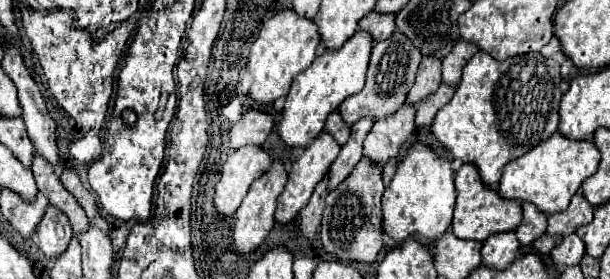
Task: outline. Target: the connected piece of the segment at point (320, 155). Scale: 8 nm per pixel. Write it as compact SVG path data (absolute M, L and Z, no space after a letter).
M322 132L318 134L318 138L314 138L314 142L310 146L304 148L304 152L296 158L292 170L288 172L288 182L284 186L284 192L280 194L278 198L278 208L276 208L276 222L280 224L286 224L290 220L296 218L296 214L306 206L306 202L310 200L312 192L314 192L314 186L326 176L330 164L334 162L334 158L338 156L340 152L340 146L338 142L334 142L334 138L330 138L330 134Z

